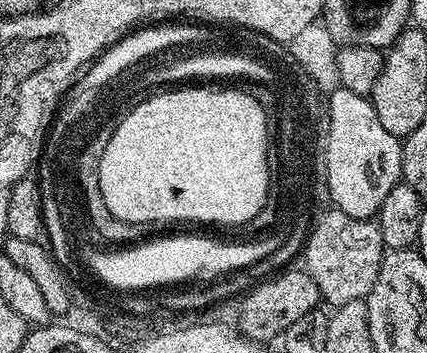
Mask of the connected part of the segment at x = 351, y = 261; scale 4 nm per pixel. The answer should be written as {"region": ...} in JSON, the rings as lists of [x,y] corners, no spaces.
{"region":[[[328,207],[311,222],[302,248],[302,265],[310,279],[318,283],[321,298],[329,301],[329,306],[335,307],[367,298],[374,287],[374,279],[378,279],[385,252],[382,231],[375,220],[354,219],[354,215]]]}

